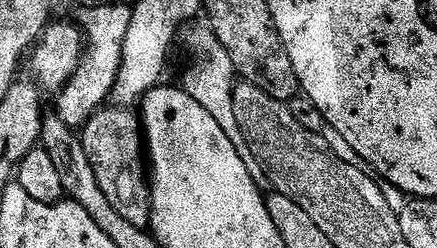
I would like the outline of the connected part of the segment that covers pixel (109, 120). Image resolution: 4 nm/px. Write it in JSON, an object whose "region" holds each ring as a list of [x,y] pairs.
{"region":[[[108,105],[96,110],[88,119],[82,127],[81,137],[85,156],[89,156],[89,164],[95,166],[97,184],[101,184],[101,192],[109,196],[109,204],[113,204],[113,208],[117,208],[117,212],[121,212],[121,216],[125,216],[129,224],[150,227],[151,187],[149,174],[145,169],[145,146],[141,141],[140,115],[131,108]]]}

